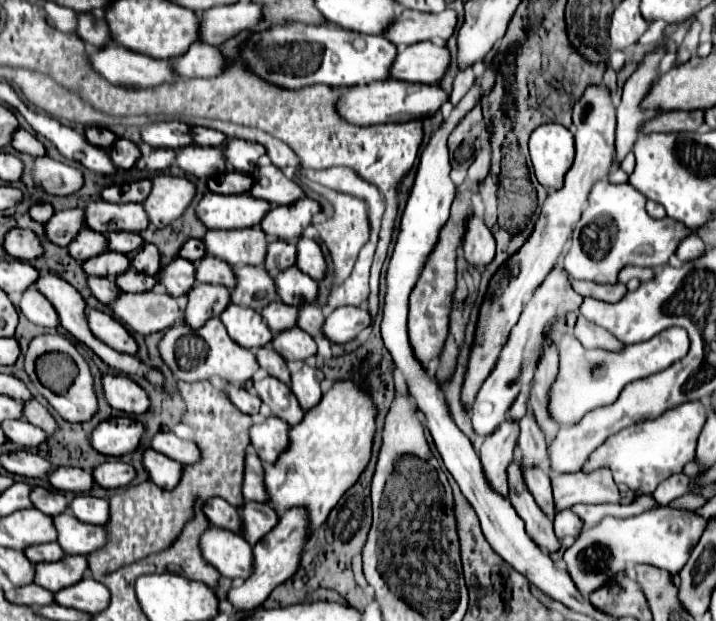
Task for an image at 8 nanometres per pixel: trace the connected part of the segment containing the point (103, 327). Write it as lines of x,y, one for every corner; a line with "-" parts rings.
93,309
93,311
89,311
87,321
89,321
93,335
99,337
109,347
113,347
115,351
129,353
129,355
137,353
137,341
131,337
131,333
125,329
125,325
119,323
117,319
113,319
111,315

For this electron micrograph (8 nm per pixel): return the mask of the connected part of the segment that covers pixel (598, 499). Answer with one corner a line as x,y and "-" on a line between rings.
603,467
597,471
577,471
577,473
557,475
553,479
553,497
557,511
561,511
579,503
629,504
636,496
630,493
626,497
621,497
617,485
613,483
611,471

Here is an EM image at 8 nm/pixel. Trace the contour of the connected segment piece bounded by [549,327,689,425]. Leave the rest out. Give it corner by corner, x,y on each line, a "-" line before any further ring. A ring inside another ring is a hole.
683,327
665,329
659,335
651,337
649,341
627,345
619,353
609,353
603,349
585,349
571,333
565,333
559,341
561,365
557,381
553,383
549,393
549,413
557,423
573,425
585,413
603,405
611,405
627,383
667,369
675,361
683,359
687,351
689,351
689,335

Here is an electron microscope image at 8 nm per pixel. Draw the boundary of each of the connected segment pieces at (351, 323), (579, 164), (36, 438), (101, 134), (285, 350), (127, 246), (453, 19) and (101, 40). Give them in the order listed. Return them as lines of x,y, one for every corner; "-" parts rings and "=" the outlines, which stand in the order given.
339,307
325,319
323,333
329,341
347,343
369,325
371,315
369,311
365,311
365,307
=
589,85
581,99
573,105
573,125
575,125
575,147
577,155
571,165
571,169
565,175
565,185
559,191
549,193
547,201
543,203
541,217
535,225
535,231
527,239
527,243
509,259
505,261
495,277
489,283
487,295
481,305
479,323
475,331
475,343
471,347
471,357
467,365
465,385
463,385
463,403
469,405
473,397
477,395
477,389
487,379
491,369
497,363
499,351
505,345
505,339
509,337
511,327
519,321
523,303
529,299
529,295
537,289
537,285
543,283
547,273
555,267
559,261
565,243
571,235
573,225
579,221
587,195
597,179
607,177
611,173
611,165
615,161
615,105
613,95
603,85
=
9,419
9,421
1,423
1,427
3,427
5,435
9,437
9,441
19,447
39,447
47,439
45,431
41,431
39,427
31,425
25,419
=
97,127
87,129
85,137
87,137
87,141
93,143
95,147
103,147
103,149
113,147
113,143
117,141
117,135
115,135
115,133
111,133
111,131
107,131
107,129
97,129
=
293,327
289,331
277,333
271,341
271,345
275,347
275,351
289,359
289,361
305,361
309,357
317,355
317,343
311,335
307,335
305,331
301,331
299,327
=
117,231
109,235
109,249
117,251
117,253
133,253
137,251
137,247
141,247
143,237
139,233
127,233
127,231
=
403,9
399,17
393,21
393,25
385,31
385,37
395,45
413,45
413,43
431,41
437,37
447,41
455,31
457,21
459,21
459,15
453,9
447,9
437,15
=
95,11
95,15
93,13
83,13
83,15
77,15
77,19
79,19
77,35
85,43
91,43
97,49
101,49
111,41
109,39
109,27
105,27
103,11

